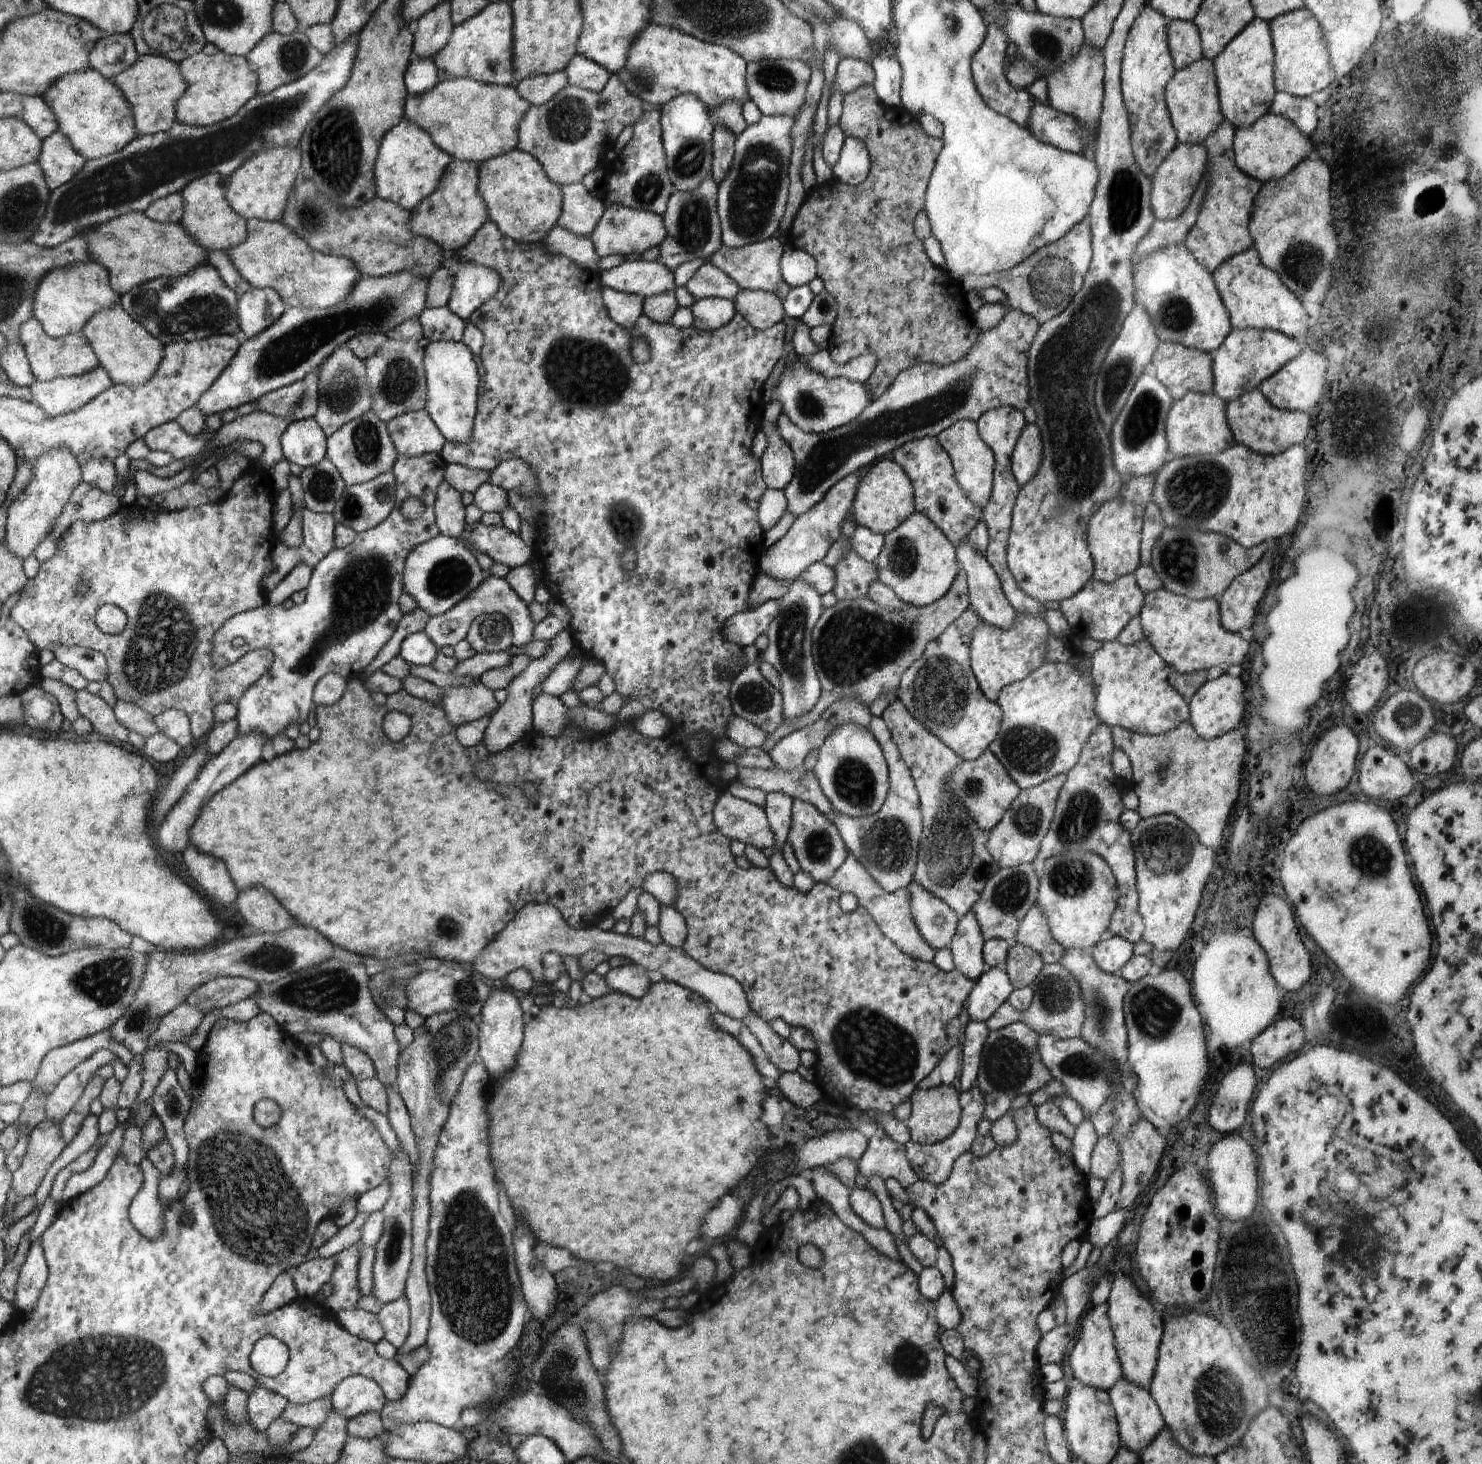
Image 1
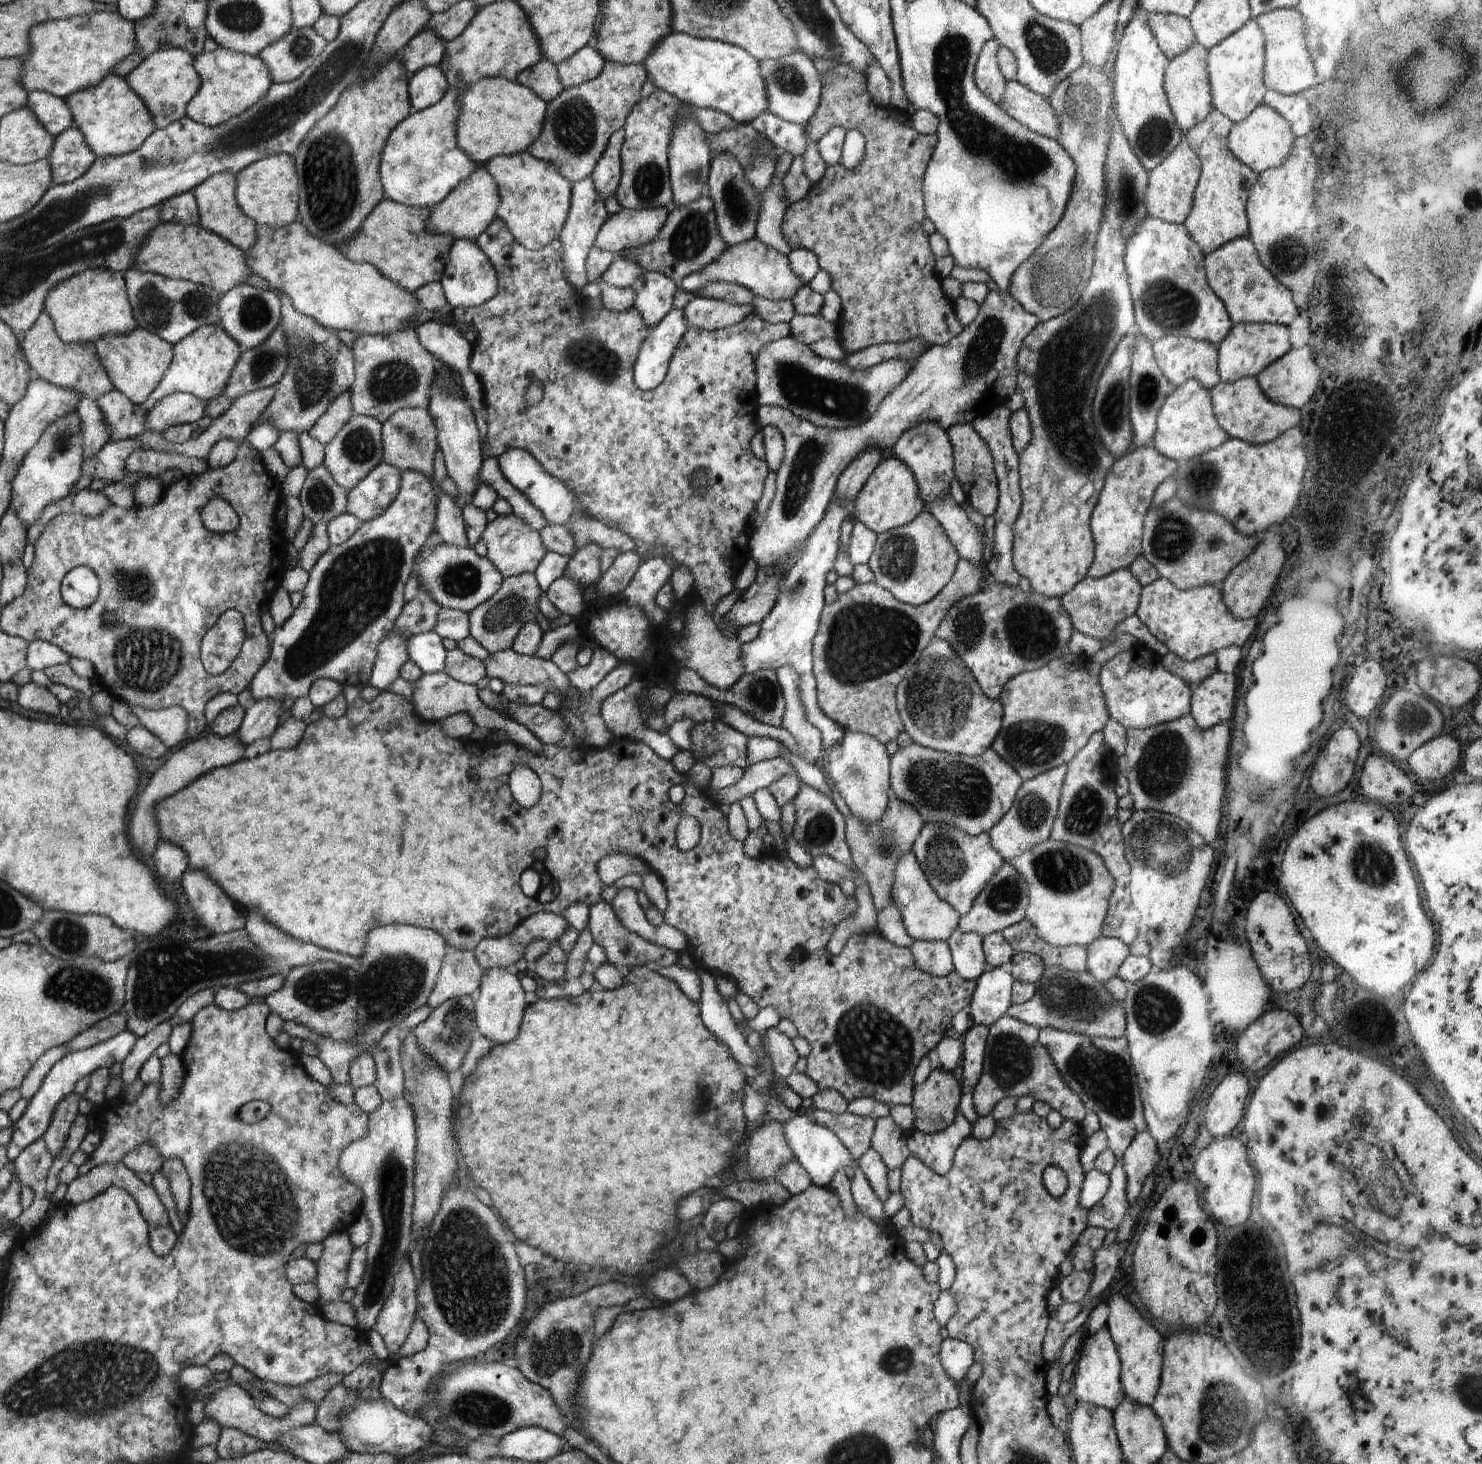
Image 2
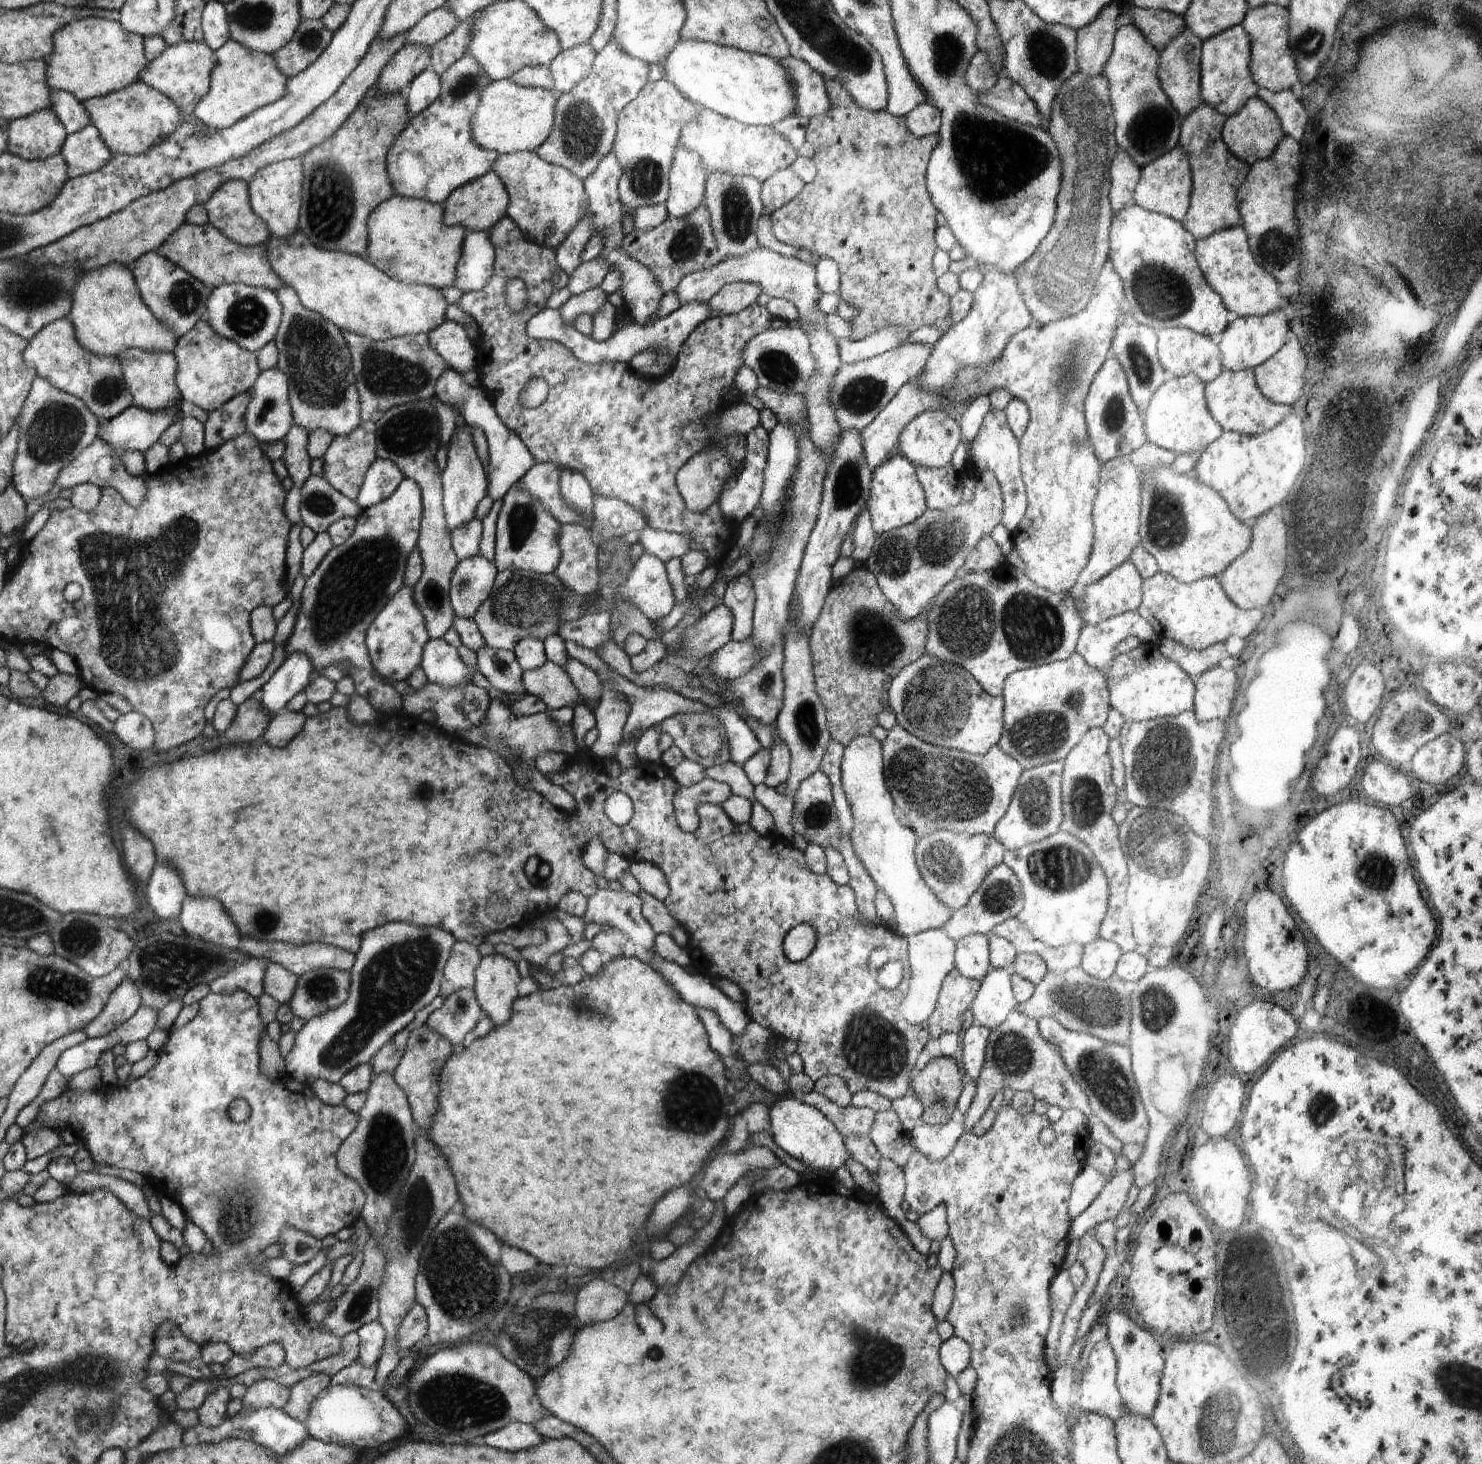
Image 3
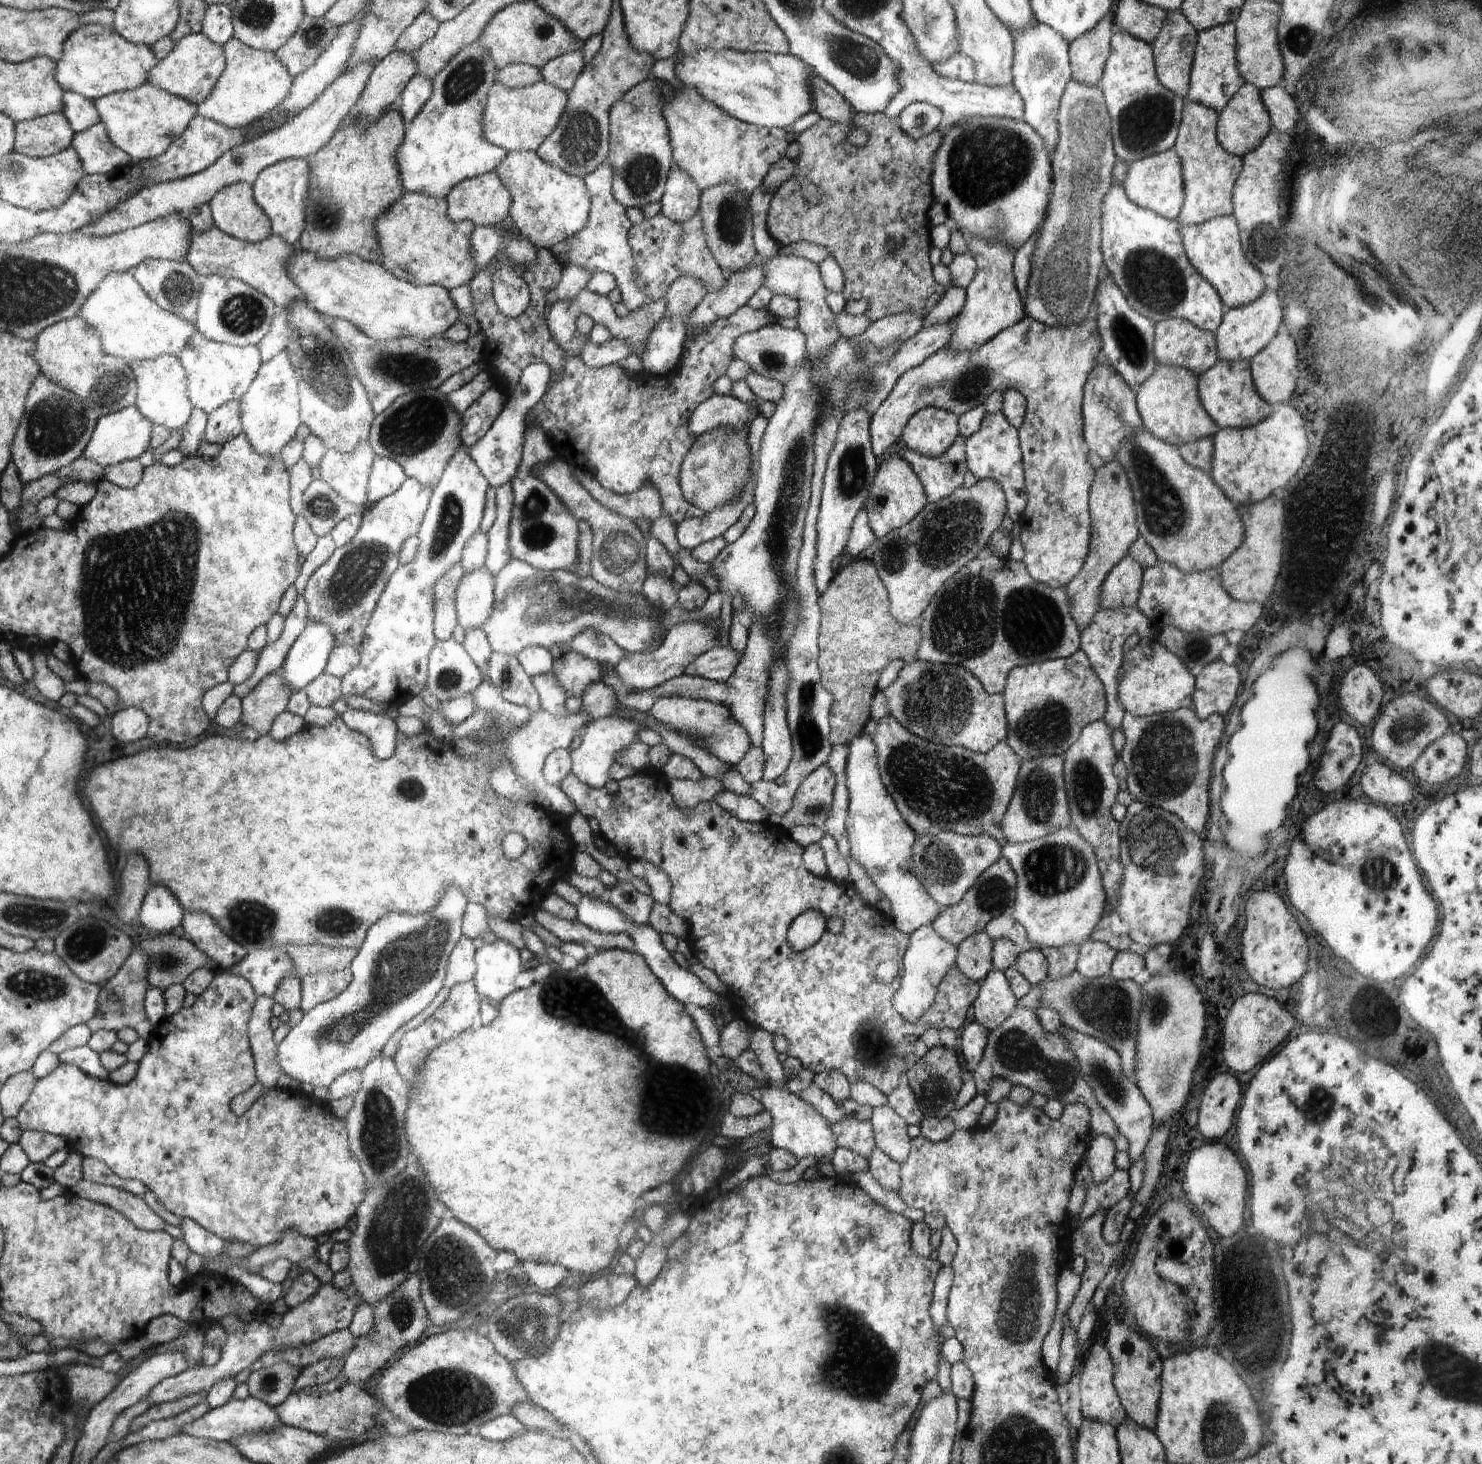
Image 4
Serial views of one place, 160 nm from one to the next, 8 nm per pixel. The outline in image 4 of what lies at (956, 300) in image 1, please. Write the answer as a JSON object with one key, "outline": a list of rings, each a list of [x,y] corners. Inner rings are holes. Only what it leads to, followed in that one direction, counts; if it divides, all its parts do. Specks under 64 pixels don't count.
{"outline":[[[863,113],[859,115],[857,119],[853,119],[846,124],[838,124],[828,119],[818,120],[816,124],[812,125],[804,132],[801,132],[795,140],[794,152],[792,155],[794,161],[798,163],[798,174],[796,174],[794,178],[784,181],[774,193],[766,217],[767,231],[779,246],[792,245],[801,241],[806,241],[820,245],[828,250],[829,254],[835,258],[838,266],[843,270],[845,283],[842,296],[846,301],[860,300],[860,298],[869,299],[869,307],[865,313],[872,323],[882,317],[903,313],[904,311],[913,311],[914,313],[925,317],[939,304],[944,293],[947,291],[947,288],[942,286],[939,282],[936,282],[936,279],[933,277],[933,268],[928,259],[932,247],[930,240],[932,225],[928,217],[928,210],[935,202],[931,190],[932,158],[934,158],[942,139],[943,136],[939,129],[933,130],[930,134],[927,134],[918,140],[913,139],[900,128],[898,119],[888,118],[884,113]],[[857,124],[859,124],[860,128],[867,134],[867,139],[863,145],[852,144],[849,139],[849,133],[856,128]]]}

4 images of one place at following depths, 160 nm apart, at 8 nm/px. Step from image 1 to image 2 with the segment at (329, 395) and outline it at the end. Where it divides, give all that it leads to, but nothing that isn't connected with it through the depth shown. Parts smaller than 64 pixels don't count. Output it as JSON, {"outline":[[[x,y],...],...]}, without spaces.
{"outline":[[[352,390],[344,391],[327,408],[322,416],[309,430],[309,433],[324,446],[331,442],[340,430],[353,418]]]}

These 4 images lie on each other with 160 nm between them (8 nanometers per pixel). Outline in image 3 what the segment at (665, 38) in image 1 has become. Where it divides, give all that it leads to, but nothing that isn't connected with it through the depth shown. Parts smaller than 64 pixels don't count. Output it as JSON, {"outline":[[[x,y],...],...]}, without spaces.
{"outline":[[[680,36],[670,54],[663,60],[662,66],[663,79],[675,85],[689,101],[745,125],[770,126],[779,118],[793,113],[793,96],[788,79],[777,61],[770,57],[712,41]]]}

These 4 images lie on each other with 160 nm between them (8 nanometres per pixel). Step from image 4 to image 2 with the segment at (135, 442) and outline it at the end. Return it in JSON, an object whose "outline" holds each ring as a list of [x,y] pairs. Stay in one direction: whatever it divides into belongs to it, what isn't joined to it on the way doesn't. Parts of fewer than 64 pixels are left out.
{"outline":[[[190,393],[168,395],[147,414],[149,430],[162,434],[169,426],[196,424],[205,416],[209,402]]]}

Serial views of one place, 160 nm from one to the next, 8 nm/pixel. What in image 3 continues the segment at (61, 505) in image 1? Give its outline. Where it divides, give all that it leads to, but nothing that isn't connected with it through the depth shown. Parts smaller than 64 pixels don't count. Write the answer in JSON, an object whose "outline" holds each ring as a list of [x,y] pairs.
{"outline":[[[43,378],[36,380],[36,388],[31,389],[32,400],[23,404],[24,416],[18,418],[20,440],[18,456],[14,462],[14,476],[10,482],[26,503],[42,499],[56,489],[63,468],[78,459],[98,438],[100,422],[80,397],[57,389]]]}

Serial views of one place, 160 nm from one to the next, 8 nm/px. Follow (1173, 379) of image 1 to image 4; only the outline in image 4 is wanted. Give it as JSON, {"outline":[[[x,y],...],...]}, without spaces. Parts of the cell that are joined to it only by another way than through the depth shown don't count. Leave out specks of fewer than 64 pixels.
{"outline":[[[1180,317],[1166,318],[1155,323],[1153,353],[1158,364],[1182,367],[1192,371],[1197,377],[1218,361],[1215,334],[1199,329],[1189,320]]]}

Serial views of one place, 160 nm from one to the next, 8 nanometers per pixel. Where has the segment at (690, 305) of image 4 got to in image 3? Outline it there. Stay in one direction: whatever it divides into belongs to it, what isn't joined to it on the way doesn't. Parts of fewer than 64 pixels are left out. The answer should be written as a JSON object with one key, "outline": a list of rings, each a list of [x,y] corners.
{"outline":[[[758,246],[742,256],[725,257],[712,268],[691,273],[678,284],[675,291],[682,305],[692,301],[707,303],[724,285],[737,282],[760,285],[762,292],[771,297],[785,298],[794,303],[799,314],[800,328],[808,335],[809,351],[815,360],[815,371],[809,378],[804,394],[809,437],[820,452],[832,453],[842,430],[835,417],[829,392],[842,362],[837,345],[838,339],[828,332],[827,314],[824,314],[817,305],[822,292],[817,285],[815,266],[798,257],[785,257],[769,248]]]}

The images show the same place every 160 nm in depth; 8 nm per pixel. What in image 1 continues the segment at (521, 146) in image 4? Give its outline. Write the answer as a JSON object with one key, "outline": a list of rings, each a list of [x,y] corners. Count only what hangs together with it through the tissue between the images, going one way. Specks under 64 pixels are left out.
{"outline":[[[460,77],[436,83],[424,94],[412,95],[407,103],[404,103],[403,116],[407,121],[424,129],[431,139],[453,159],[481,164],[485,160],[507,154],[507,152],[518,148],[519,124],[530,108],[531,104],[519,95],[519,91],[514,85],[495,85],[468,77]]]}

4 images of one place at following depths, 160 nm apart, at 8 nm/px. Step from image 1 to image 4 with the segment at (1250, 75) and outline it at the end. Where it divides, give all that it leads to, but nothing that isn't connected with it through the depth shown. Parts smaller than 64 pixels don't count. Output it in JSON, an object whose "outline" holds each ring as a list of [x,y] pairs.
{"outline":[[[1226,23],[1197,33],[1193,65],[1190,75],[1189,99],[1214,109],[1218,114],[1239,91],[1245,80],[1240,74],[1236,54],[1235,23]]]}

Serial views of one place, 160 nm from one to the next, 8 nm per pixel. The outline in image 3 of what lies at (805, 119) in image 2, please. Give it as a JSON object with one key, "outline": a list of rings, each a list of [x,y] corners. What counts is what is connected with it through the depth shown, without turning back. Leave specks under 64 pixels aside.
{"outline":[[[787,56],[776,60],[785,72],[793,96],[793,113],[799,117],[822,114],[830,106],[824,76],[805,60]]]}

